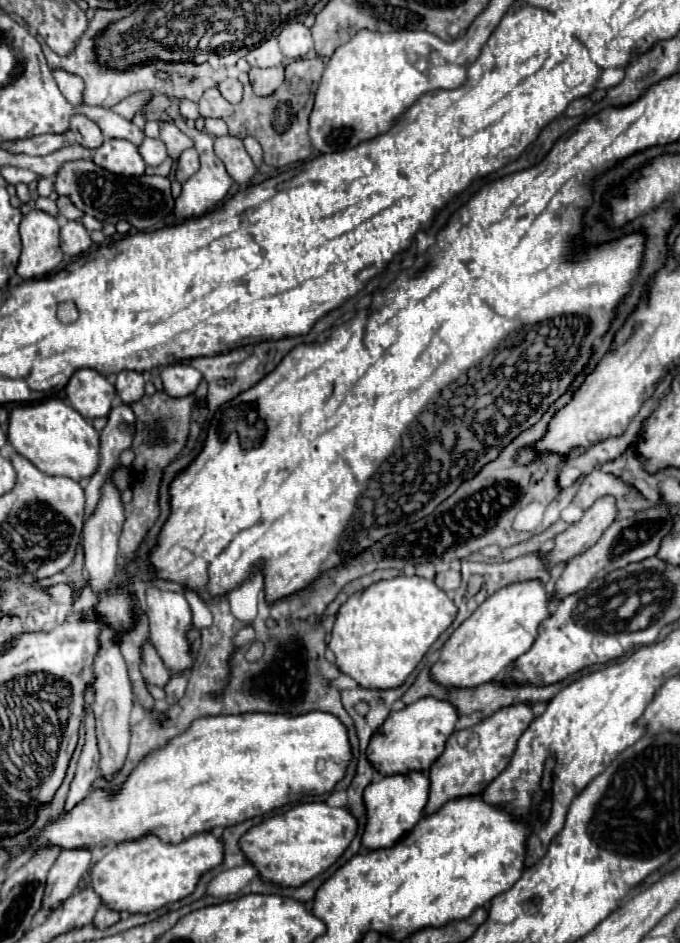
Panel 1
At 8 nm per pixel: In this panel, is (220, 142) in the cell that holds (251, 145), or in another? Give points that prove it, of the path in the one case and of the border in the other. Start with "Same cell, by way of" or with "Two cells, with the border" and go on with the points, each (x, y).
Two cells, with the border (242, 138), (243, 145), (245, 146), (245, 149), (247, 150), (249, 157), (251, 157), (251, 159), (255, 162), (255, 165), (260, 169)

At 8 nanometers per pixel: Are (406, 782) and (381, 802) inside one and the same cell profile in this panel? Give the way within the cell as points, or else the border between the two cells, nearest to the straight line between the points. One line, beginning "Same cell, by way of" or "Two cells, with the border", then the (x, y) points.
Same cell, by way of (387, 781)

